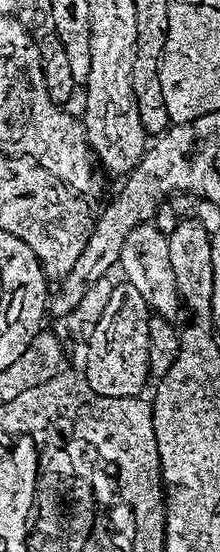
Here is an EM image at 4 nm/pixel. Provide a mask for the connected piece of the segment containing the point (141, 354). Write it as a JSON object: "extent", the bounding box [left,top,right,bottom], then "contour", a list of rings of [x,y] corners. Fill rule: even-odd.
{"extent":[84,281,152,397],"contour":[[[125,281],[114,283],[112,297],[100,316],[96,329],[88,336],[86,347],[86,375],[84,381],[98,395],[104,397],[141,396],[150,379],[148,369],[148,321],[152,312],[140,297],[136,285]]]}

